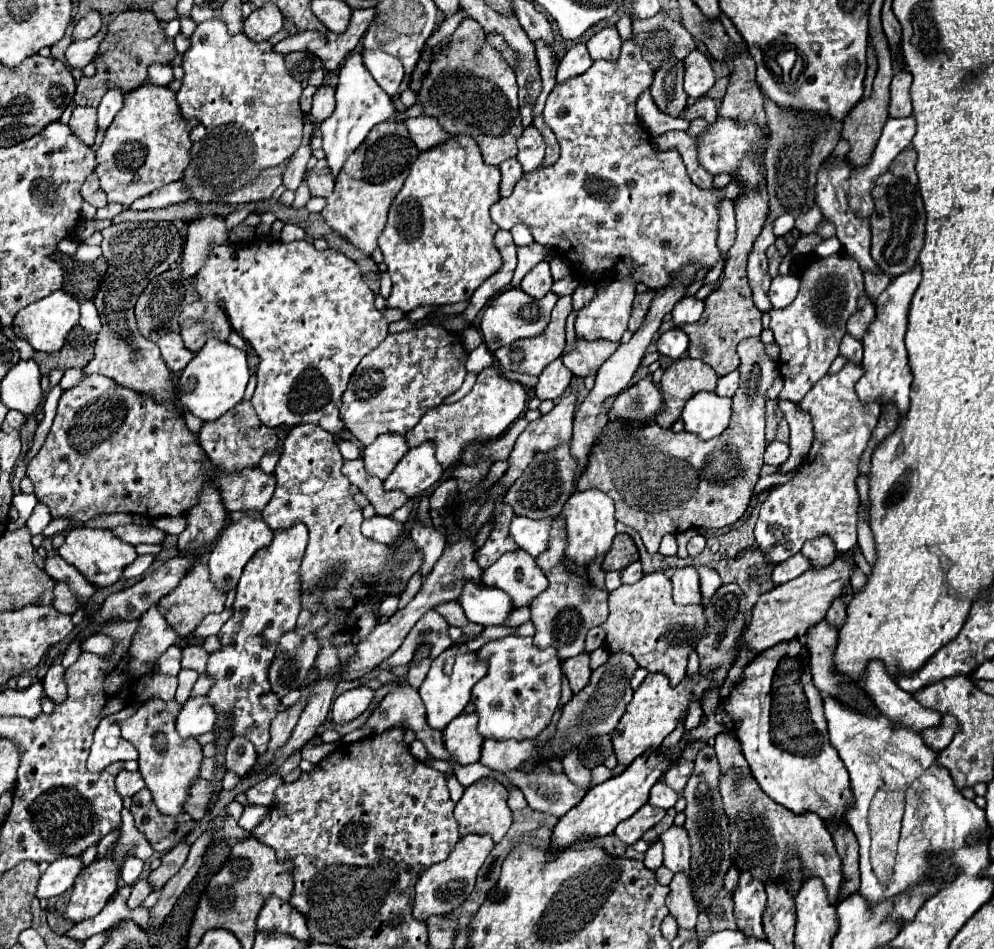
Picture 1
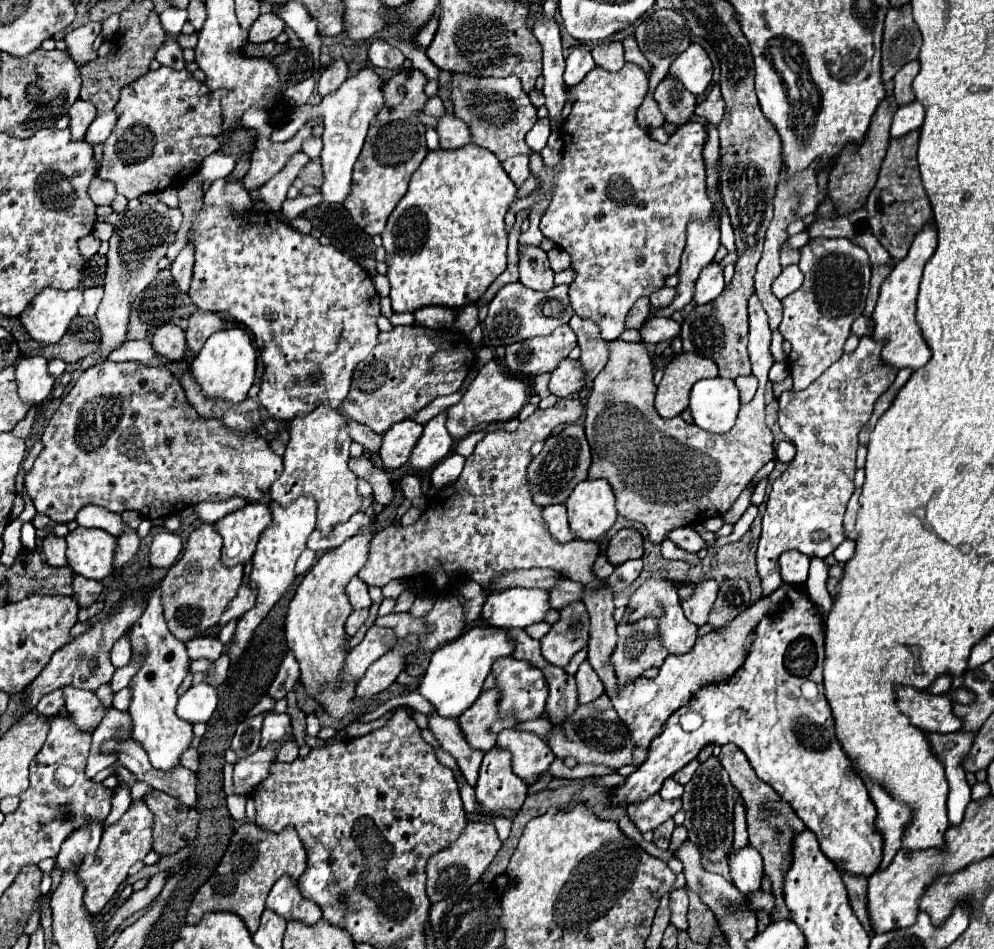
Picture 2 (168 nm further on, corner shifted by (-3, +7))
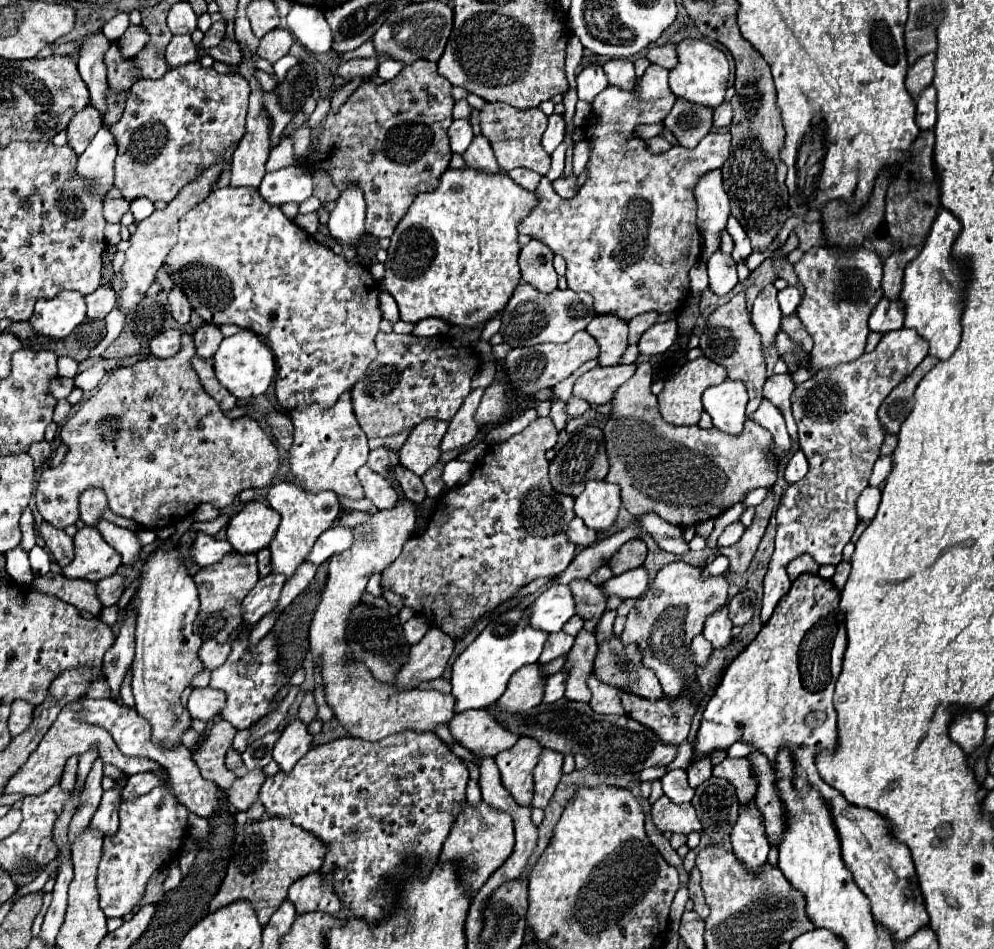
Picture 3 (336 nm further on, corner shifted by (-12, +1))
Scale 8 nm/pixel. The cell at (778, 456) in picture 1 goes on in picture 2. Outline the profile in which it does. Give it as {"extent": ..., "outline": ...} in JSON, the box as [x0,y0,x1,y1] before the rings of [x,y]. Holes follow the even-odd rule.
{"extent":[775,441,795,463],"outline":[[[779,441],[775,445],[775,455],[777,455],[779,461],[787,463],[787,461],[791,461],[795,457],[795,445],[789,443],[789,441]]]}

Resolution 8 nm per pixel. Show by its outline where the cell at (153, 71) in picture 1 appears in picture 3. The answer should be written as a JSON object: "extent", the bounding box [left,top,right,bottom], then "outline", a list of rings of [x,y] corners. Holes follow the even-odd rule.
{"extent":[166,35,198,67],"outline":[[[174,35],[166,47],[168,67],[178,67],[198,59],[198,47],[192,43],[190,35]]]}

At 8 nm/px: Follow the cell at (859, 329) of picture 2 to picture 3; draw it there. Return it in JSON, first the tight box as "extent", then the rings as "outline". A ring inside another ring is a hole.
{"extent":[870,299,904,333],"outline":[[[880,299],[878,307],[870,315],[870,329],[888,333],[894,329],[900,329],[904,325],[904,315],[900,315],[900,303],[896,299]]]}

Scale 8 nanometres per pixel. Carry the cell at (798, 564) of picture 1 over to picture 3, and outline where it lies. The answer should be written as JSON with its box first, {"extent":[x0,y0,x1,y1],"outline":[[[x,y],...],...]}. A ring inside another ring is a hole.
{"extent":[788,555,818,581],"outline":[[[800,555],[800,557],[796,557],[790,565],[788,565],[788,577],[794,581],[798,575],[802,575],[802,573],[818,573],[818,563],[814,561],[814,557],[810,557],[810,555]]]}

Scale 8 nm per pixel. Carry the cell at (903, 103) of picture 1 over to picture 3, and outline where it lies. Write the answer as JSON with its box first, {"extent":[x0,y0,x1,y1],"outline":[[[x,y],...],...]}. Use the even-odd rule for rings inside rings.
{"extent":[906,53,936,95],"outline":[[[928,53],[924,57],[920,57],[910,69],[908,69],[908,77],[906,77],[906,89],[912,95],[922,93],[934,79],[934,61],[936,55]]]}

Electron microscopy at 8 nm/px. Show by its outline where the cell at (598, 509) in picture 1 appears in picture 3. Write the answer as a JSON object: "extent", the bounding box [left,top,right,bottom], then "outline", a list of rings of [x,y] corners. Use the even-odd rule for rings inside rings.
{"extent":[576,481,620,531],"outline":[[[590,481],[586,489],[576,497],[576,517],[594,531],[608,531],[620,511],[620,487],[608,481]]]}

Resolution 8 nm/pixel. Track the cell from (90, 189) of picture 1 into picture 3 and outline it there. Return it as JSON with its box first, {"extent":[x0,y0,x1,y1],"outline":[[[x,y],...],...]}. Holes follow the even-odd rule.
{"extent":[104,199,130,223],"outline":[[[104,199],[104,219],[108,223],[120,223],[122,215],[130,209],[126,199]]]}

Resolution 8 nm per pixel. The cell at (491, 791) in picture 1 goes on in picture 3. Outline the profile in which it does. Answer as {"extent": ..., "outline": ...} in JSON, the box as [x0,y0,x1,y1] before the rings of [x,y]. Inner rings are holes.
{"extent":[496,737,540,805],"outline":[[[520,737],[512,749],[502,751],[496,757],[496,765],[502,775],[504,787],[514,795],[516,803],[530,805],[534,795],[534,767],[540,759],[540,743],[536,739]]]}

